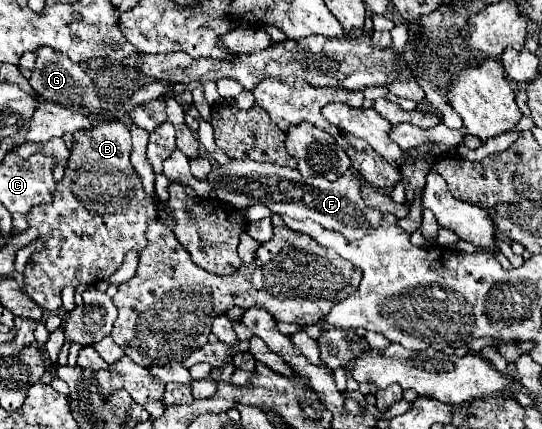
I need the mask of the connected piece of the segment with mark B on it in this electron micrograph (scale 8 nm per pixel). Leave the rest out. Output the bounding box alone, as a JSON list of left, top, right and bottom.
[24,120,158,310]

